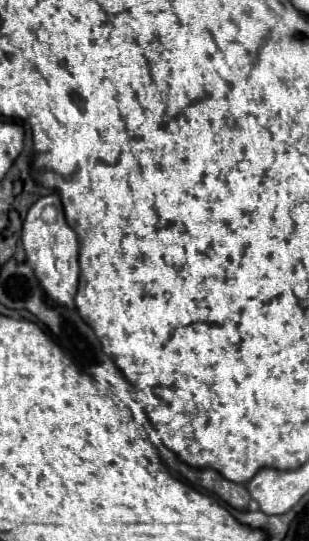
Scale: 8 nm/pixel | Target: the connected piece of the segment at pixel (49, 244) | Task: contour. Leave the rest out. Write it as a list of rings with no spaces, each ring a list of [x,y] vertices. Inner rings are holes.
[[[49,194],[39,198],[27,212],[27,218],[23,222],[23,230],[21,230],[21,242],[27,254],[27,264],[33,268],[35,276],[39,278],[41,288],[47,292],[47,298],[55,304],[63,304],[73,308],[73,298],[77,292],[77,276],[79,276],[79,264],[77,264],[77,256],[79,256],[79,242],[75,232],[67,226],[65,222],[65,214],[63,214],[63,206],[57,194]],[[45,206],[55,206],[57,208],[57,220],[53,224],[47,224],[41,220],[41,212]]]

